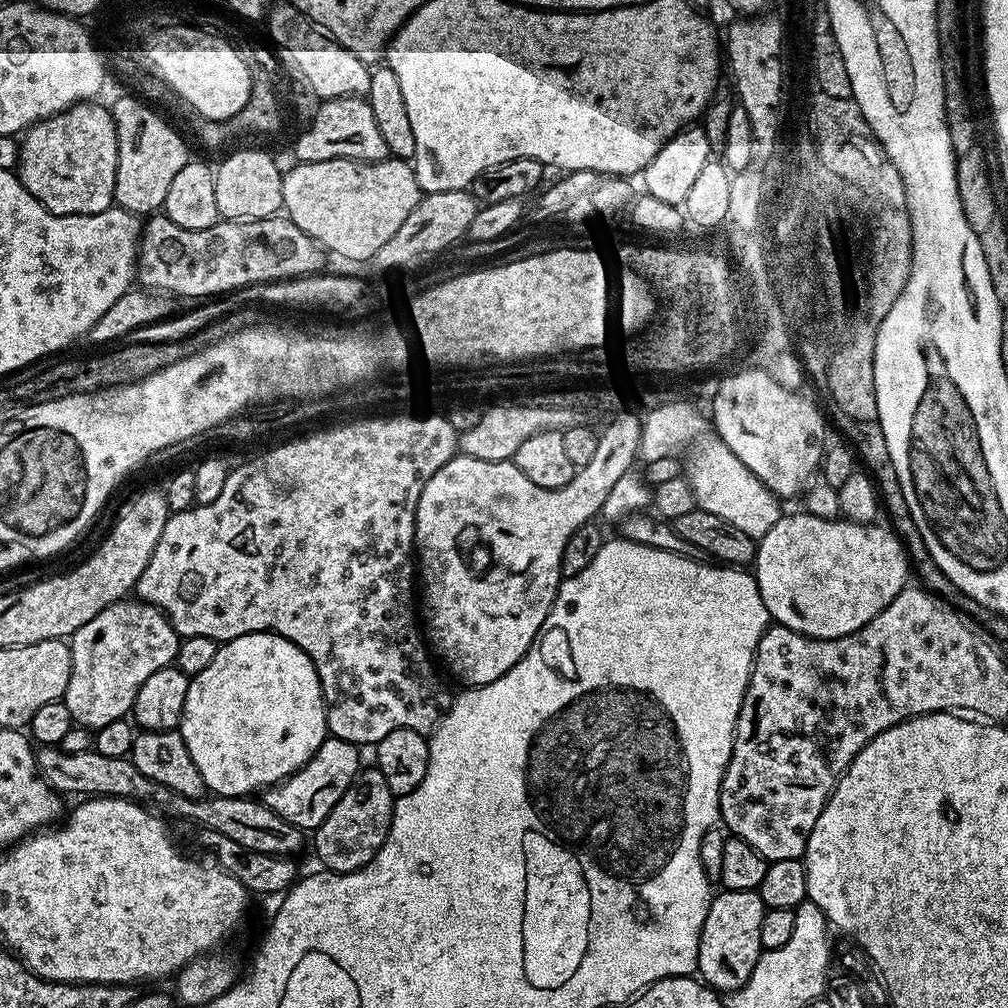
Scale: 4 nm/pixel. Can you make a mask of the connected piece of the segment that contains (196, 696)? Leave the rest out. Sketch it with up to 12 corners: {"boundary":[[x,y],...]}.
{"boundary":[[221,643],[178,731],[218,796],[299,770],[330,735],[312,659]]}

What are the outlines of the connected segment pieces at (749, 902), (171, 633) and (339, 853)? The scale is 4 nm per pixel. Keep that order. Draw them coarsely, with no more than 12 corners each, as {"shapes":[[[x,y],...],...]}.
{"shapes":[[[720,890],[696,963],[720,994],[746,986],[762,951],[756,890]],[[115,600],[70,637],[73,725],[125,719],[182,637],[159,608]],[[361,767],[314,830],[327,871],[356,872],[388,837],[393,803]]]}

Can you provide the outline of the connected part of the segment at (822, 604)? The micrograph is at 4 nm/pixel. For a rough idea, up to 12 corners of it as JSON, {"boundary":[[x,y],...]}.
{"boundary":[[781,515],[758,540],[769,617],[842,638],[909,583],[891,527]]}

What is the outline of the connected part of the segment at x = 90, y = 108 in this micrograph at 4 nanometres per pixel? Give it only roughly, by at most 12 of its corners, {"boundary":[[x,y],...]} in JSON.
{"boundary":[[81,102],[20,140],[22,186],[59,216],[113,207],[111,111]]}

